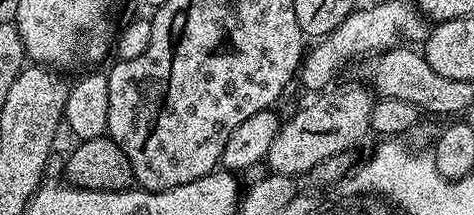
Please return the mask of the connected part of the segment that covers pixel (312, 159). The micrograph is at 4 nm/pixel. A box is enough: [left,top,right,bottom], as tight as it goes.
[265,85,377,176]

